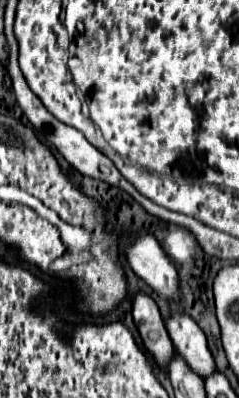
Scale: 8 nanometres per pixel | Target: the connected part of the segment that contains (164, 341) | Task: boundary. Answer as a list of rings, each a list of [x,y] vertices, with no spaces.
[[[137,294],[133,300],[133,320],[141,334],[145,350],[153,356],[153,362],[167,372],[167,364],[175,356],[175,348],[171,344],[171,338],[167,334],[165,322],[159,314],[157,304],[147,294]]]

